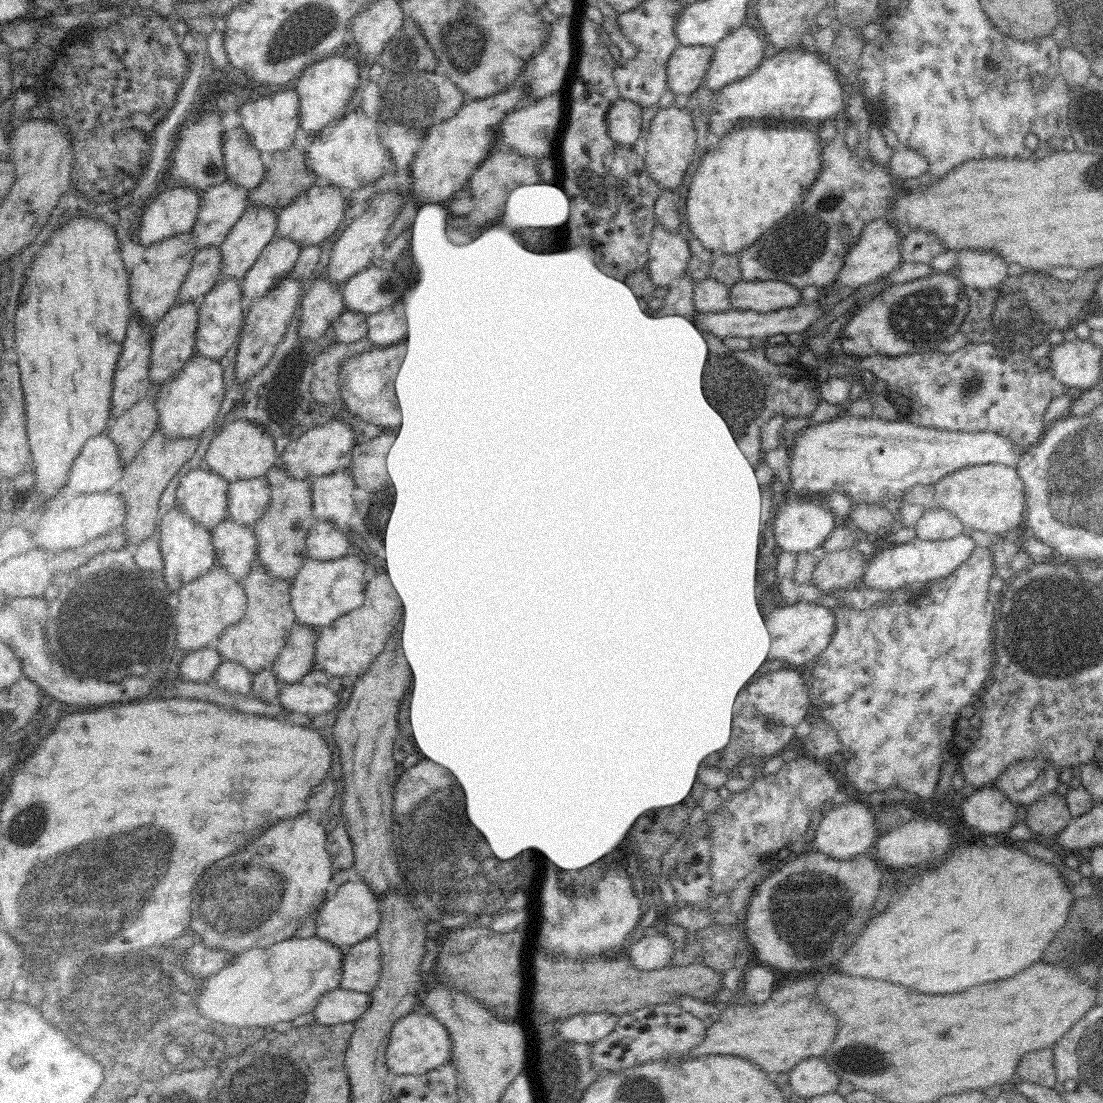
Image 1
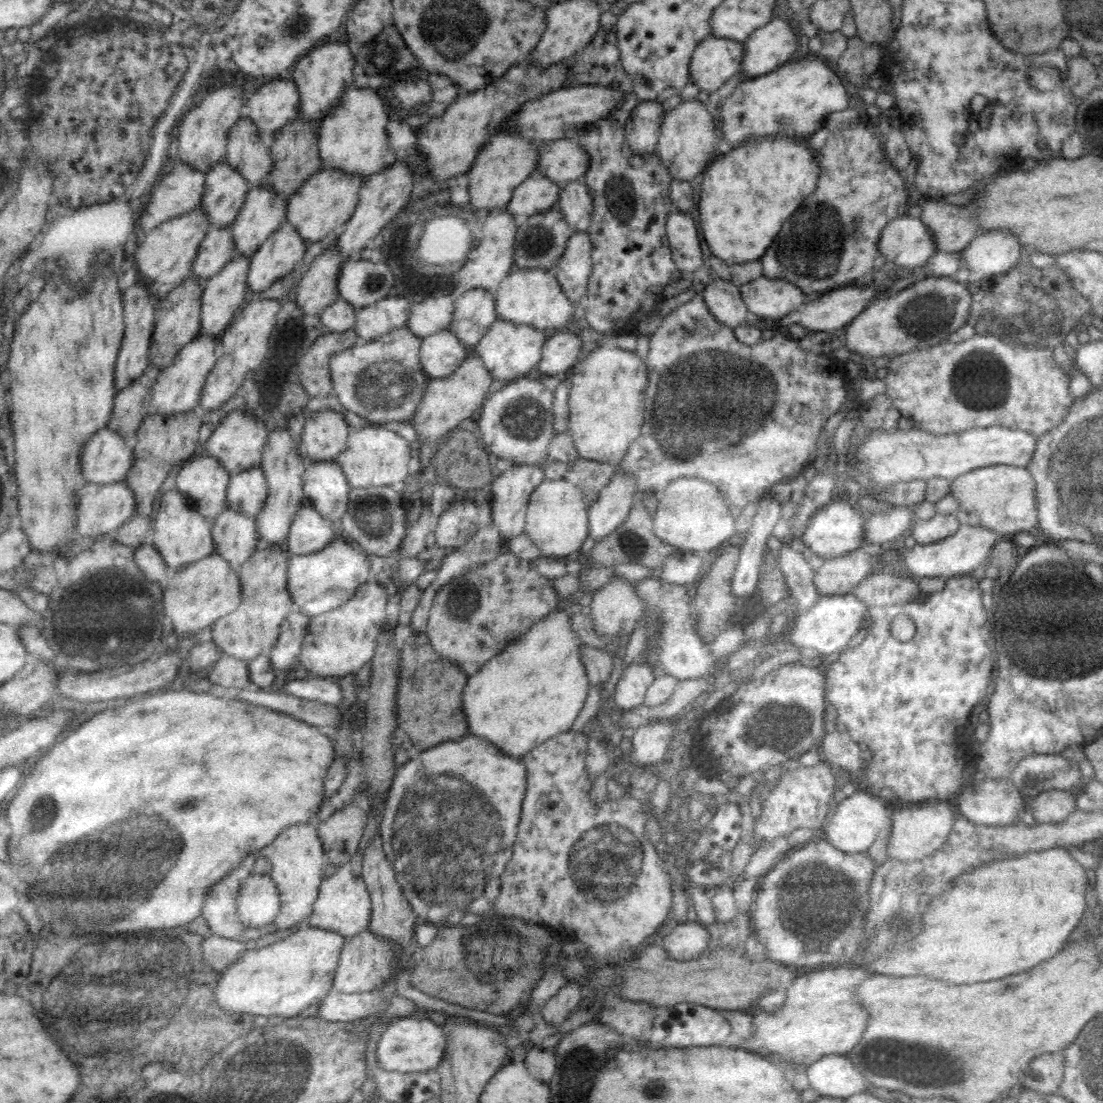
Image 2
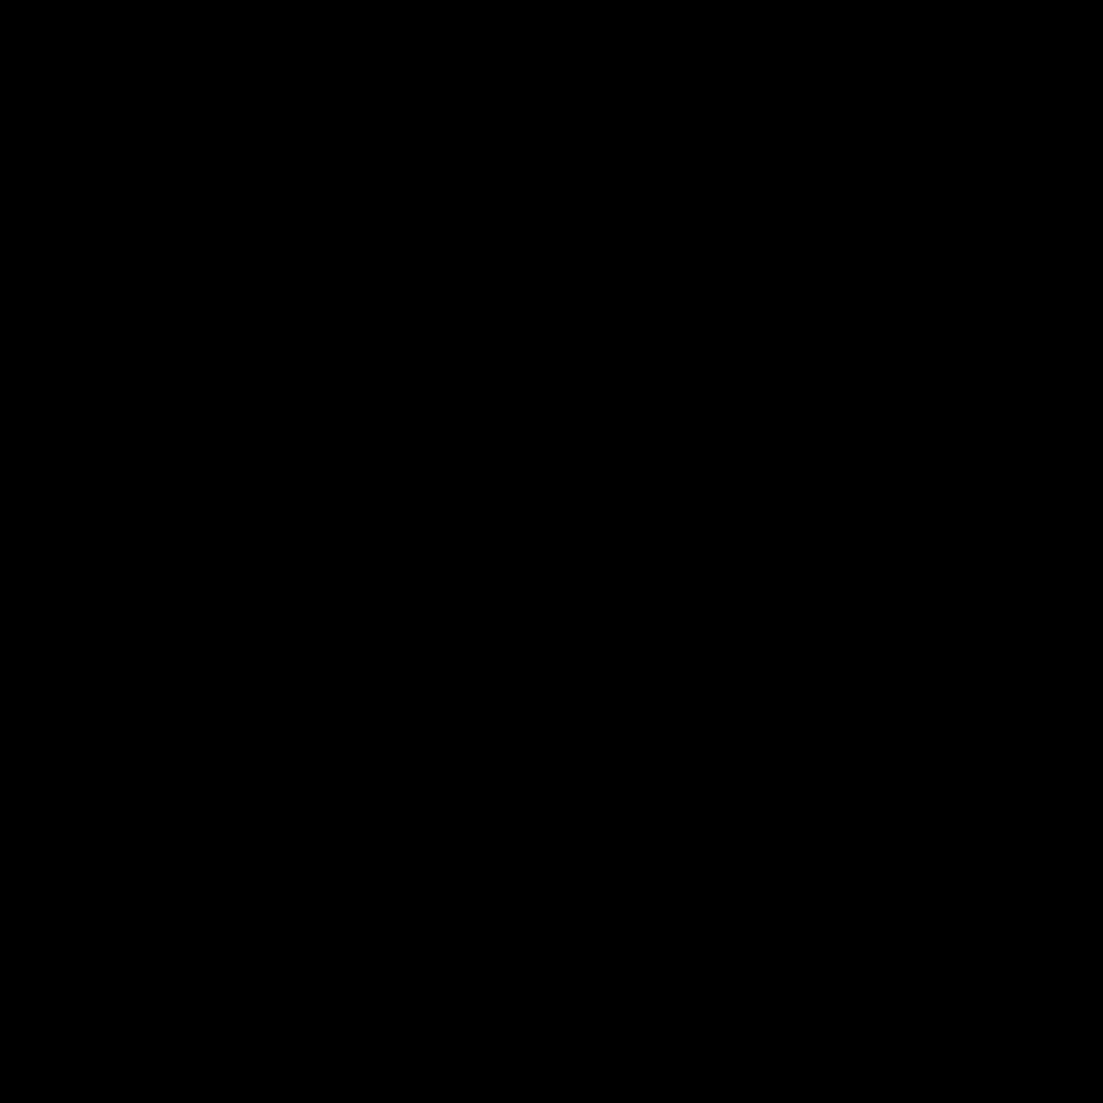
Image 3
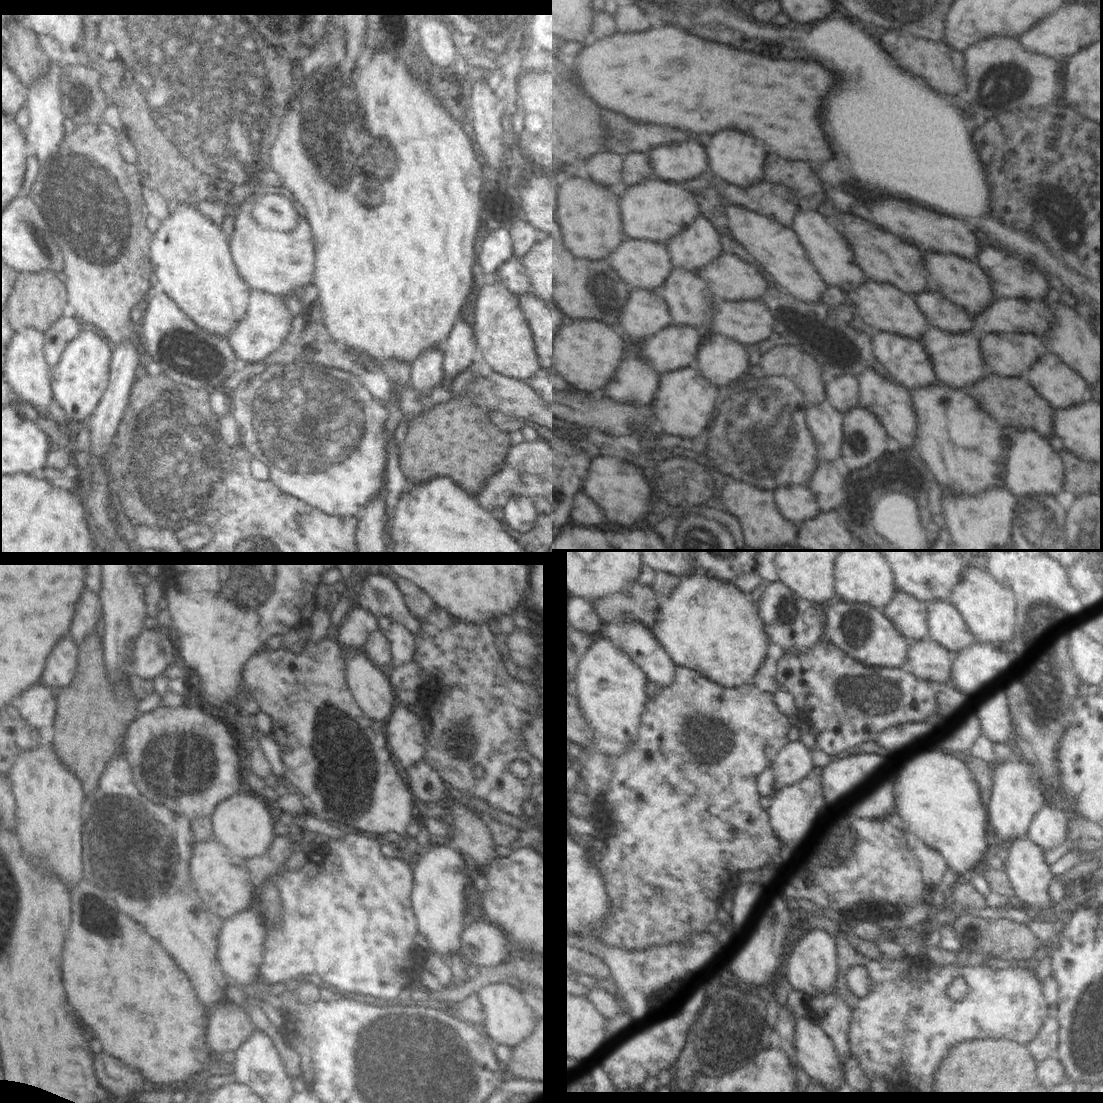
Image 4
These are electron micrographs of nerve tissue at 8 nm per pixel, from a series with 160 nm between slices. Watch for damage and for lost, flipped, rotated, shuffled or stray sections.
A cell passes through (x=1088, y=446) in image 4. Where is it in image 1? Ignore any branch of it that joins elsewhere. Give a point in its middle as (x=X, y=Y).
(x=325, y=91)

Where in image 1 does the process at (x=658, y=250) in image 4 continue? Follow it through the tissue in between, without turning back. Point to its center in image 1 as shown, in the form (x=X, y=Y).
(x=236, y=545)

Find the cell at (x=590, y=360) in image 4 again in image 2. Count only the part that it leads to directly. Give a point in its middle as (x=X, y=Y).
(x=318, y=583)

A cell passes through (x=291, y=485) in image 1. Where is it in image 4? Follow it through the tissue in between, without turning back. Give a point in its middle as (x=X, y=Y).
(x=747, y=322)

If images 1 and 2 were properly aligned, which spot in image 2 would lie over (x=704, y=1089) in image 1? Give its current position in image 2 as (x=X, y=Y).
(x=719, y=1089)

